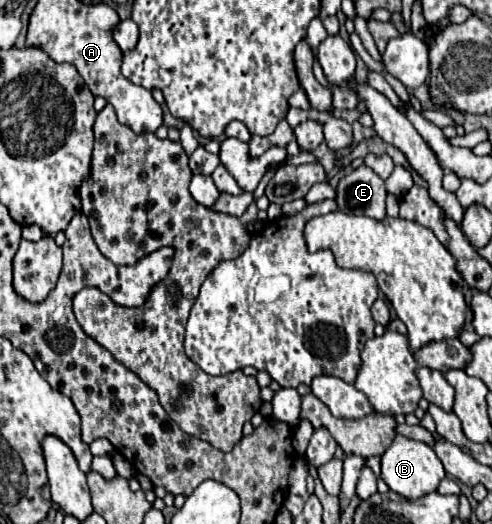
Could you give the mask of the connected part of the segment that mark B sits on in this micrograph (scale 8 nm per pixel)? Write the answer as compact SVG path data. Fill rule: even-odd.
M397 434L393 444L381 456L381 478L387 482L387 486L393 492L415 500L415 498L423 498L431 492L435 492L439 482L445 478L445 470L431 446L427 446L425 442L409 440L409 438Z

